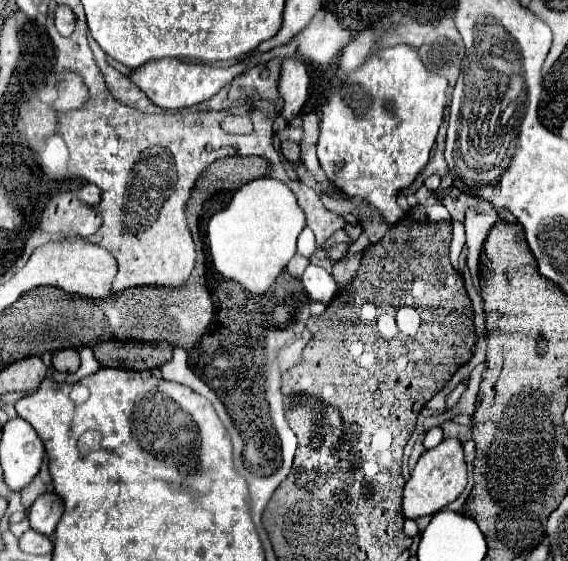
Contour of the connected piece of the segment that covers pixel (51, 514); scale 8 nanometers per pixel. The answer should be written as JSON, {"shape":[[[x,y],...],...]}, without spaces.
{"shape":[[[44,493],[28,509],[30,527],[46,537],[52,537],[60,517],[62,517],[62,511],[64,511],[64,507],[62,507],[60,497],[56,493]]]}

